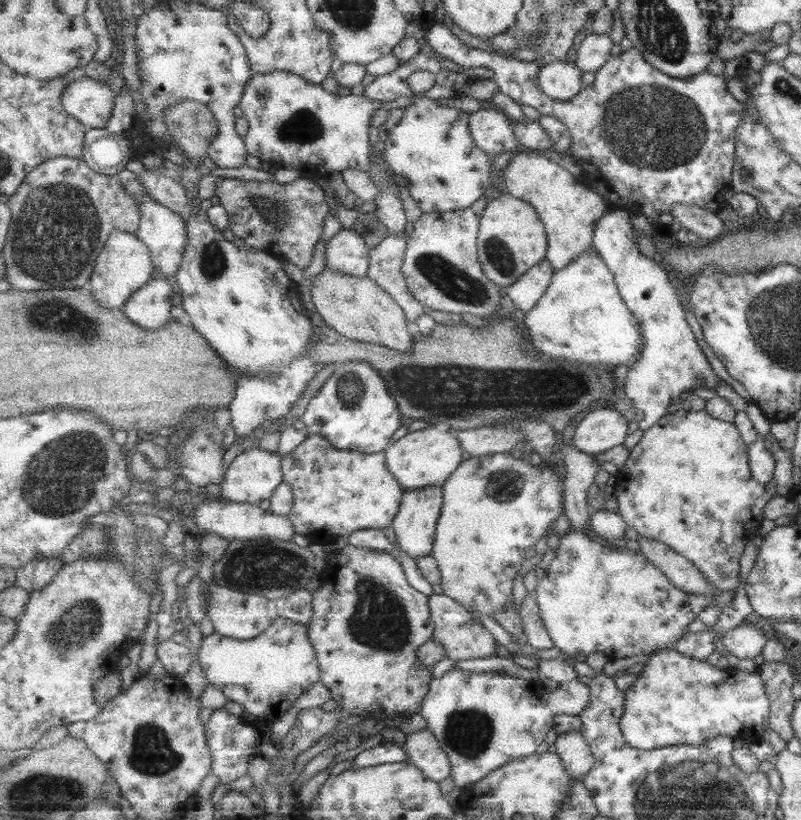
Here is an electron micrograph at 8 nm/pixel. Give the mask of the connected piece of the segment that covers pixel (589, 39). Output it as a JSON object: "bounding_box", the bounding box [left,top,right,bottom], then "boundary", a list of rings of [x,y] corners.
{"bounding_box":[576,32,614,73],"boundary":[[[592,32],[579,43],[576,63],[583,72],[598,73],[609,63],[614,50],[614,40],[610,35]]]}

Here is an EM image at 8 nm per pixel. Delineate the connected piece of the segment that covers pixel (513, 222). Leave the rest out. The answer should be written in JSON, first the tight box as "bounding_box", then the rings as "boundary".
{"bounding_box":[479,193,549,288],"boundary":[[[510,193],[489,202],[482,218],[479,238],[479,257],[486,275],[507,288],[546,260],[548,255],[549,232],[541,213],[533,204]]]}

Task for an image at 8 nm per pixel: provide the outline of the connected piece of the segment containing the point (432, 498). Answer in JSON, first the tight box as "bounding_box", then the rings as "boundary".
{"bounding_box":[393,486,444,559],"boundary":[[[444,486],[405,491],[401,511],[398,513],[397,518],[394,519],[393,527],[397,534],[397,542],[415,559],[422,558],[422,556],[434,555],[434,548],[437,544],[438,525],[444,506]]]}

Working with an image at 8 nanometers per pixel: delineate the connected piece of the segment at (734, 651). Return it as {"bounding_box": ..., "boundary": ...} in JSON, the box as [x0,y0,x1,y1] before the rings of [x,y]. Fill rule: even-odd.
{"bounding_box":[722,624,766,660],"boundary":[[[743,624],[723,634],[722,646],[728,654],[740,660],[754,660],[756,656],[761,655],[766,641],[762,629]]]}

